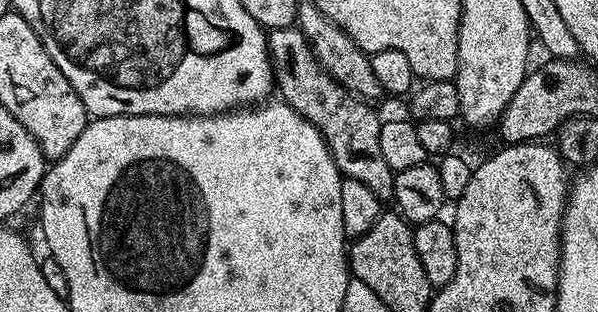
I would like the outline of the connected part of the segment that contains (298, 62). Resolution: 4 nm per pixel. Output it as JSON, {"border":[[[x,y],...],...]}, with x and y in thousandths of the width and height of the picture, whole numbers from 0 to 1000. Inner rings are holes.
{"border":[[[495,77],[448,96],[446,135],[450,208],[457,221],[462,295],[470,295],[465,298],[468,321],[480,327],[542,433],[572,571],[600,574],[600,587],[614,587],[614,599],[627,612],[639,651],[656,647],[659,545],[647,535],[647,510],[640,510],[634,471],[639,378],[630,375],[625,340],[582,298],[554,237],[545,234]]]}

